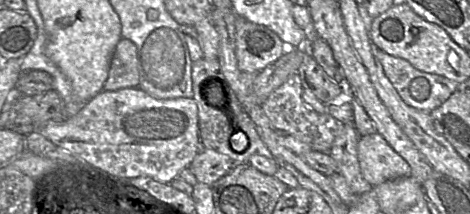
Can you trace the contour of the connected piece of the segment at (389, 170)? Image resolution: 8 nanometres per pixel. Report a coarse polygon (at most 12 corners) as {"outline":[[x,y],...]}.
{"outline":[[377,132],[359,138],[373,187],[410,176],[409,164]]}

